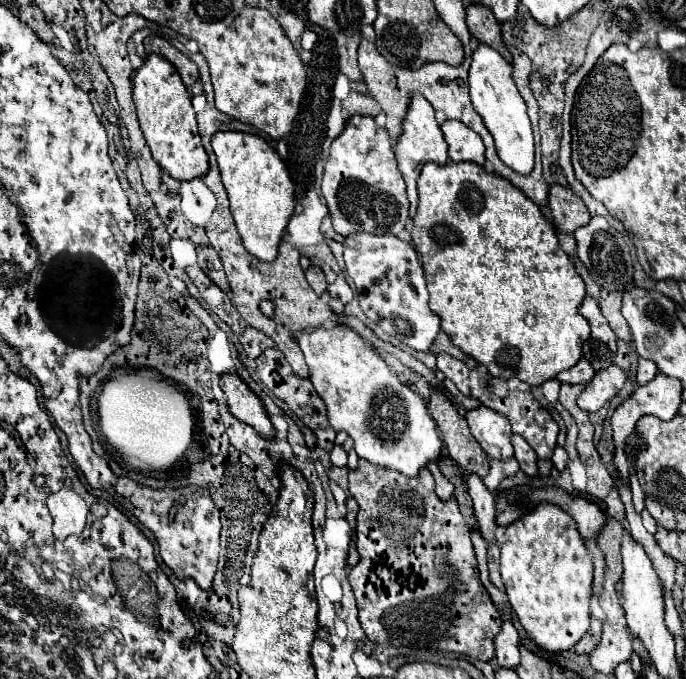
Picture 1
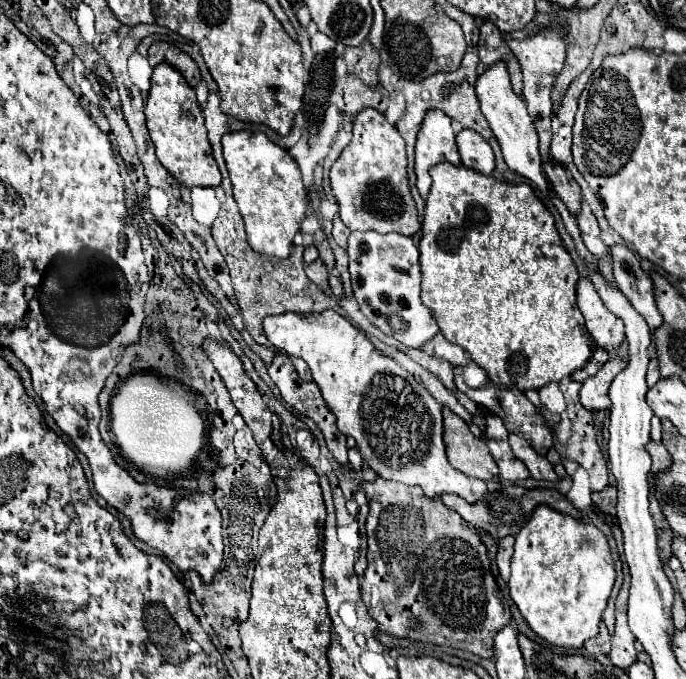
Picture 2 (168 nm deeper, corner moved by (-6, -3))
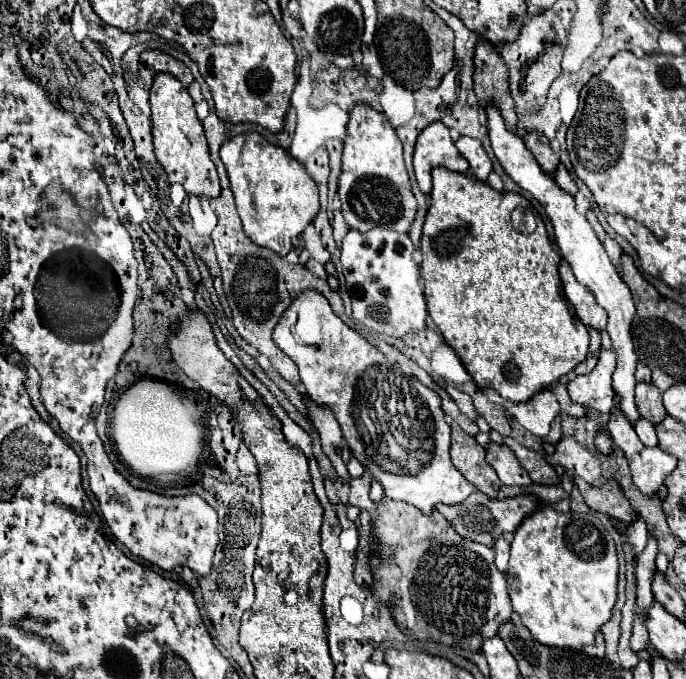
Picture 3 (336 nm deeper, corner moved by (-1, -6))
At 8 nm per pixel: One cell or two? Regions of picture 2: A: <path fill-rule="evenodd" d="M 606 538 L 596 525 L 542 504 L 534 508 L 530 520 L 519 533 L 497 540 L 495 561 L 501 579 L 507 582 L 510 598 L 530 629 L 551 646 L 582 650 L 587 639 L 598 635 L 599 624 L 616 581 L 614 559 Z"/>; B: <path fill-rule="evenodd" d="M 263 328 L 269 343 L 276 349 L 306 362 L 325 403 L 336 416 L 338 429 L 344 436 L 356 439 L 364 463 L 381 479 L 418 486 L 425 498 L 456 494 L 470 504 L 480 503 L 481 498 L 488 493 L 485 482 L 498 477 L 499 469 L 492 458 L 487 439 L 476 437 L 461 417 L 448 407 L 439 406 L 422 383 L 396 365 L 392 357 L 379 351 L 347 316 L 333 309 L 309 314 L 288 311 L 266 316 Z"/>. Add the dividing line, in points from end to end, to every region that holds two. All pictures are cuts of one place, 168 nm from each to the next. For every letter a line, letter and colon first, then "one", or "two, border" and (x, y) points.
A: two, border (515, 536), (510, 559), (507, 582)
B: two, border (443, 407), (441, 409), (444, 430), (442, 437), (447, 459), (456, 468), (484, 482)

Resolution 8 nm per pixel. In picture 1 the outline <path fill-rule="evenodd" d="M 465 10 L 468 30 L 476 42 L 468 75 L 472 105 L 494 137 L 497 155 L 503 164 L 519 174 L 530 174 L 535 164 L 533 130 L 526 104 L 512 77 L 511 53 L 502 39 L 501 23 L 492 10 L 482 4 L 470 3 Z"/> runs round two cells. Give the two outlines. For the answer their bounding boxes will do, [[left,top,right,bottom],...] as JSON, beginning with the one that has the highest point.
[[466,3,511,63],[468,43,535,174]]

